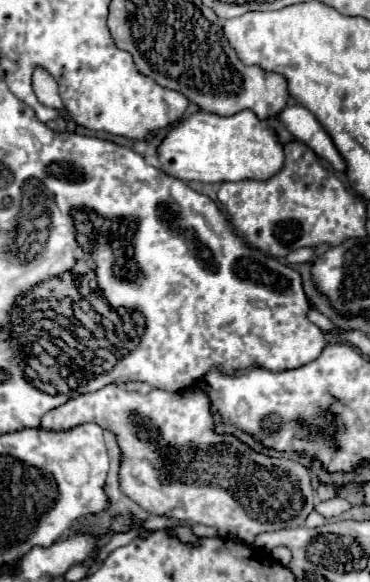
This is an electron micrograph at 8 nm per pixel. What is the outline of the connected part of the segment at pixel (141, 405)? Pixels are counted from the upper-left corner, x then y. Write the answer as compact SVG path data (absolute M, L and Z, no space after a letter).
M107 385L95 393L69 399L45 415L45 429L49 431L65 431L83 423L97 423L117 435L123 453L119 471L121 489L147 513L211 525L219 529L221 537L231 537L253 545L257 533L299 527L313 511L315 501L309 471L295 461L271 459L261 453L253 453L247 445L231 435L215 435L209 399L201 391L169 393L153 389L149 395L139 395L129 393L119 385Z

